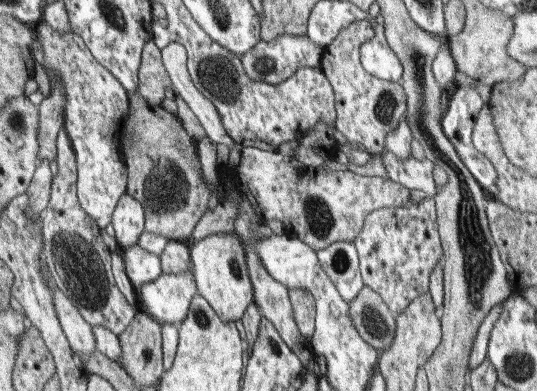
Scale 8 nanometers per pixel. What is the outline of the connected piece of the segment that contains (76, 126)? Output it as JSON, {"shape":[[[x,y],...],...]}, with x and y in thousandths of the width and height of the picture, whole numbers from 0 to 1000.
{"shape":[[[82,51],[67,69],[67,97],[61,100],[60,146],[69,153],[91,194],[93,215],[112,202],[123,238],[121,315],[134,379],[143,409],[143,504],[153,537],[179,563],[184,583],[197,583],[209,563],[212,535],[229,496],[236,494],[236,419],[229,391],[233,312],[240,299],[240,251],[235,228],[218,199],[190,169],[168,133],[160,110],[142,84],[112,84],[93,69]]]}

